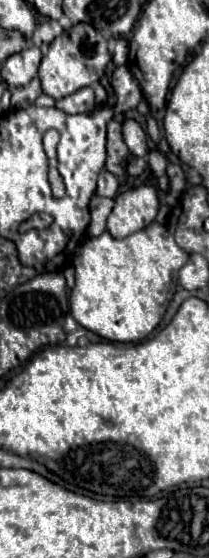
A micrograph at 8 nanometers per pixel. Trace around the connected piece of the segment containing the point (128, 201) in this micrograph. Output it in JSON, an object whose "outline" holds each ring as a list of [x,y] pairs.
{"outline":[[[138,185],[138,187],[132,187],[132,189],[116,195],[114,209],[108,215],[108,231],[110,231],[110,235],[116,237],[116,239],[124,239],[130,233],[148,227],[156,219],[158,205],[160,205],[158,189],[154,185]]]}

